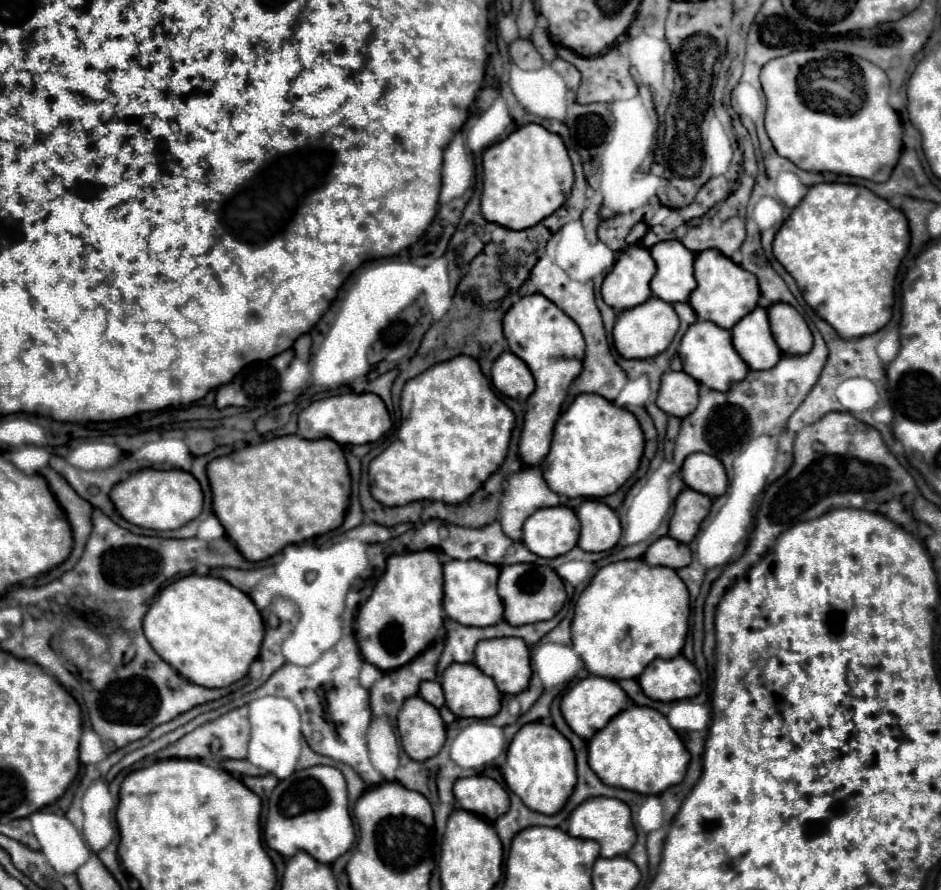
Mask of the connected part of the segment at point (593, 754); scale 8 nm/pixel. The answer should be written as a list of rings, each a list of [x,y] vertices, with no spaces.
[[[632,705],[612,717],[608,727],[600,729],[588,741],[588,765],[610,787],[622,787],[644,795],[658,795],[670,785],[678,785],[690,761],[690,753],[670,727],[668,719],[652,707]]]

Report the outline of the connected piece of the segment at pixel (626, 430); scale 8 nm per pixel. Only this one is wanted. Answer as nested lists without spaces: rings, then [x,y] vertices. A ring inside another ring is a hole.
[[[580,393],[558,417],[550,453],[542,461],[548,487],[566,497],[606,497],[616,493],[638,469],[644,453],[644,433],[638,419],[596,393]]]

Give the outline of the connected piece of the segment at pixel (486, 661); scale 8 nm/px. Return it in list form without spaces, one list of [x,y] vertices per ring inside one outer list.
[[[496,637],[496,639],[482,639],[476,645],[476,657],[474,663],[494,679],[496,687],[504,695],[516,695],[522,693],[530,683],[530,649],[520,637]]]

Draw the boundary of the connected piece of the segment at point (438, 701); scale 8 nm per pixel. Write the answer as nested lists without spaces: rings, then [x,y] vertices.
[[[424,681],[420,685],[420,693],[418,693],[422,699],[426,699],[428,703],[432,703],[434,707],[442,707],[444,705],[444,691],[440,687],[438,681]]]

